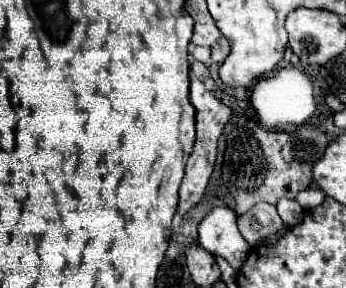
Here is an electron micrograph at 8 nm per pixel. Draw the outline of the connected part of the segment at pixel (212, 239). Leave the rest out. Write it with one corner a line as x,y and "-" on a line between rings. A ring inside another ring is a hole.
218,206
198,226
198,244
214,254
222,256
234,270
240,270
250,246
242,238
236,226
236,214
228,206

